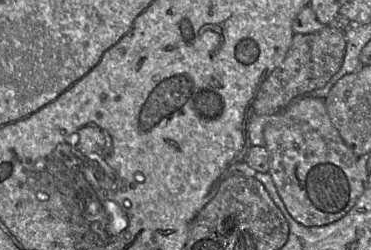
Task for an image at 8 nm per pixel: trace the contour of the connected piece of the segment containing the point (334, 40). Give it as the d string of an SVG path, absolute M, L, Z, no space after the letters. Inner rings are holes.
M324 26L314 33L294 34L284 59L262 84L254 102L254 114L279 114L292 103L304 98L301 95L323 88L341 68L345 52L346 39L343 30Z

